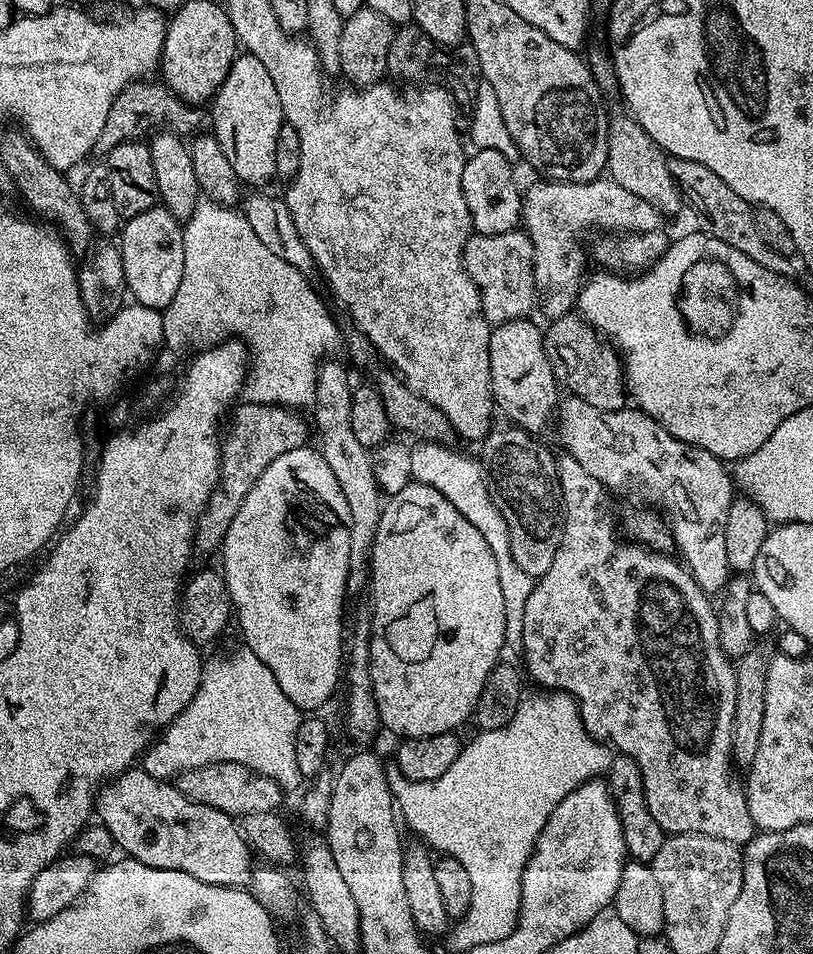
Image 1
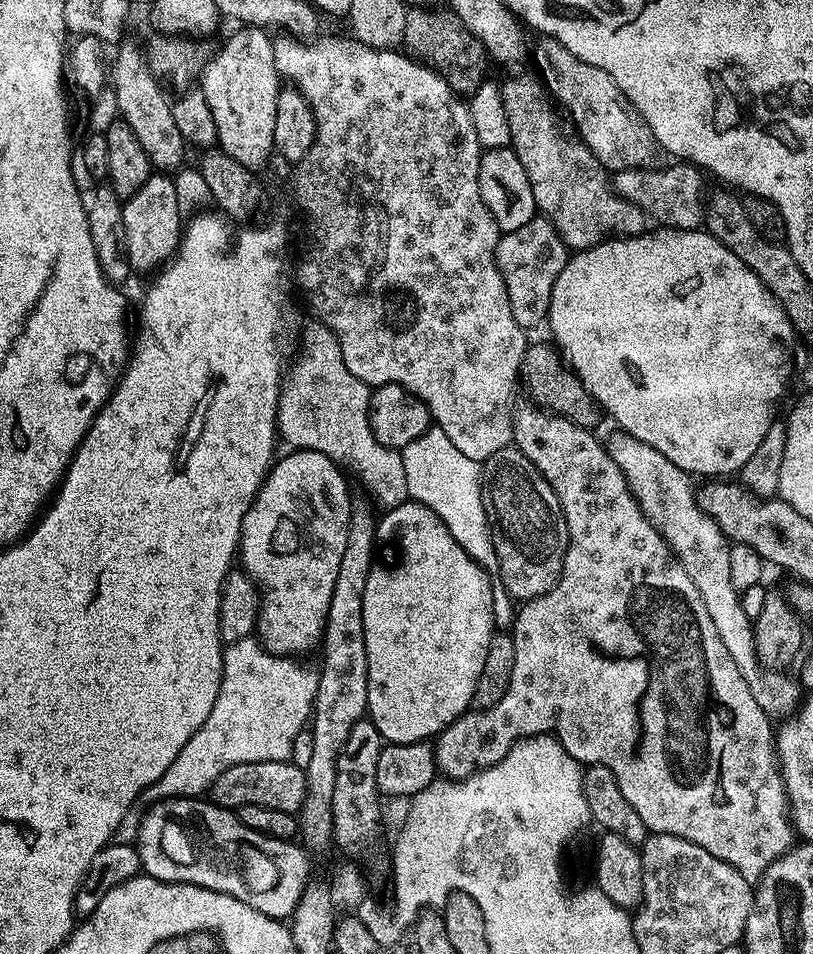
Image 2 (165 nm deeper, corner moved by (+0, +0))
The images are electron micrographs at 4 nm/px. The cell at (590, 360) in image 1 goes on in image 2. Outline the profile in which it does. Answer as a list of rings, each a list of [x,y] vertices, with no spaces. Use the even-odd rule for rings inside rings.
[[[529,343],[520,363],[520,370],[523,391],[524,388],[528,391],[528,396],[532,399],[529,401],[535,407],[589,430],[597,427],[595,424],[599,422],[600,416],[602,417],[601,409],[592,395],[580,385],[576,373],[562,363],[560,354],[550,344]]]

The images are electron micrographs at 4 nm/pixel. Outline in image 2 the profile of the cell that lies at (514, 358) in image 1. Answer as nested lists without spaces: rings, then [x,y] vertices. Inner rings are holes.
[[[535,406],[527,407],[517,407],[512,417],[514,446],[522,454],[526,454],[526,458],[530,458],[532,465],[544,475],[546,482],[550,482],[566,518],[568,553],[564,559],[560,581],[546,595],[523,601],[515,613],[510,629],[514,642],[514,674],[510,674],[510,686],[506,694],[502,694],[502,698],[494,702],[494,706],[465,712],[435,737],[437,773],[445,780],[465,781],[469,776],[475,776],[481,768],[489,768],[502,762],[502,758],[506,758],[506,754],[519,740],[525,740],[527,736],[554,733],[560,745],[575,760],[585,765],[604,764],[612,771],[626,802],[630,802],[630,806],[638,810],[649,833],[661,832],[686,838],[702,846],[706,854],[714,854],[714,858],[734,866],[734,870],[738,870],[742,878],[749,882],[758,882],[764,877],[764,871],[780,856],[787,855],[794,844],[794,820],[790,815],[788,790],[784,785],[784,773],[776,751],[777,737],[774,735],[774,728],[772,732],[773,721],[764,713],[762,706],[754,702],[754,694],[750,694],[746,678],[742,678],[734,658],[730,658],[730,650],[722,646],[722,638],[718,638],[718,630],[714,630],[714,622],[710,622],[710,614],[702,603],[702,594],[698,594],[698,586],[690,582],[690,574],[686,574],[680,560],[664,541],[664,535],[644,516],[639,502],[628,488],[622,470],[615,464],[609,449],[604,444],[600,445],[599,438],[595,436],[597,433]]]

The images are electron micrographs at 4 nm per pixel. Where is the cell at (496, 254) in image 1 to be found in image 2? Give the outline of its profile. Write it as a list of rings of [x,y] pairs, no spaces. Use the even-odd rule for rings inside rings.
[[[537,214],[533,216],[526,226],[518,226],[518,230],[510,230],[501,235],[498,246],[496,247],[496,268],[502,274],[506,294],[510,298],[510,310],[514,310],[514,322],[525,330],[531,330],[545,323],[550,310],[550,298],[554,294],[554,282],[558,282],[558,274],[566,266],[570,255],[570,249],[559,237],[558,230],[552,224],[548,217]]]

